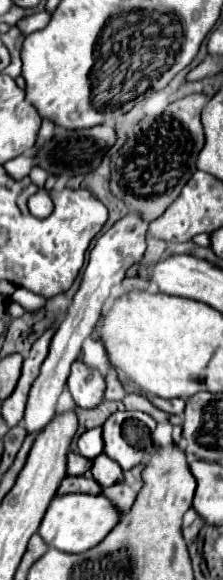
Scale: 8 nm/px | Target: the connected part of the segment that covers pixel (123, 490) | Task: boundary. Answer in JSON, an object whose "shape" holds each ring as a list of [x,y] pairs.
{"shape":[[[114,484],[112,488],[106,488],[104,492],[112,500],[114,508],[120,510],[120,514],[126,514],[130,510],[130,506],[134,504],[134,498],[136,498],[136,492],[128,484]]]}

